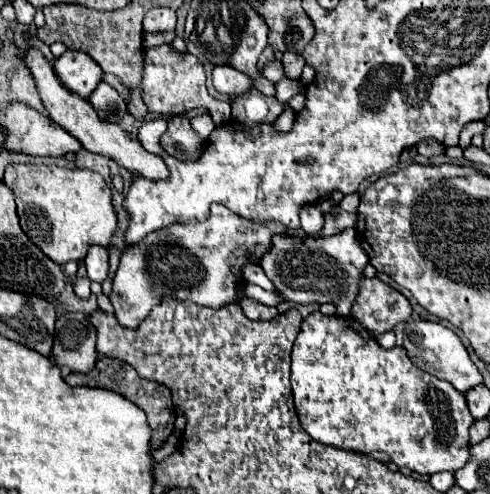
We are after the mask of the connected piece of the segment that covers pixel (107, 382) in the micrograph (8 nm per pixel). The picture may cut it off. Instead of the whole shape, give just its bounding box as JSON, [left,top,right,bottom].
[68,358,174,448]

